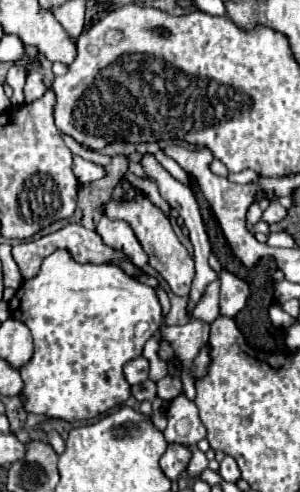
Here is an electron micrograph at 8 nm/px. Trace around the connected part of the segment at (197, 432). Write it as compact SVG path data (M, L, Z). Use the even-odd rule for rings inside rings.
M180 393L176 399L168 403L166 417L168 417L168 427L164 431L164 439L168 443L196 445L200 439L206 437L206 427L198 417L196 405L184 393Z

